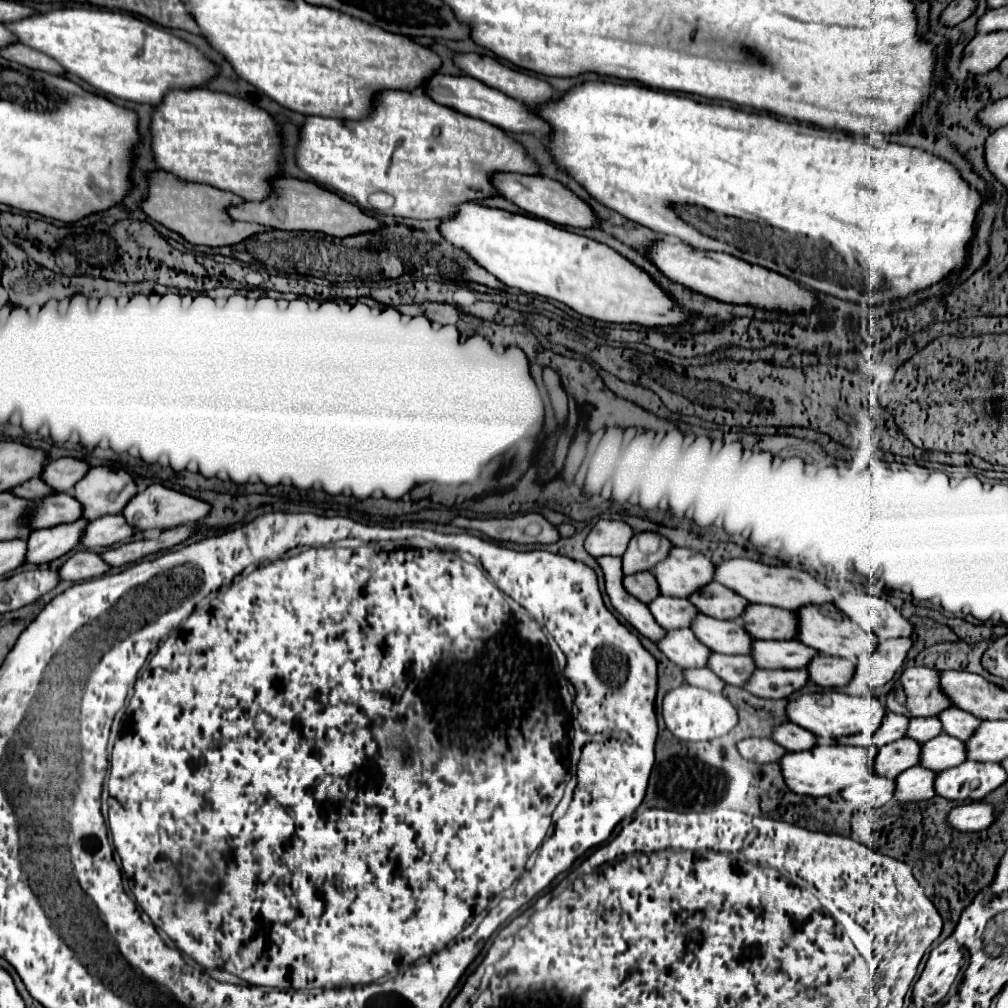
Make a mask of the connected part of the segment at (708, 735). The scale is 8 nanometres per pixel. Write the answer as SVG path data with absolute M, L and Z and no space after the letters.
M682 684L674 690L670 690L664 696L664 722L666 728L680 740L688 740L688 742L698 742L698 740L712 740L718 736L724 736L726 732L730 732L736 724L738 724L738 716L734 706L730 704L728 698L724 698L722 694L712 694L708 690L690 686L690 684Z

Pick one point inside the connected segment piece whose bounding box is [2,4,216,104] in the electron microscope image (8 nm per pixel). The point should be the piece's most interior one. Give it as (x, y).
(119, 54)

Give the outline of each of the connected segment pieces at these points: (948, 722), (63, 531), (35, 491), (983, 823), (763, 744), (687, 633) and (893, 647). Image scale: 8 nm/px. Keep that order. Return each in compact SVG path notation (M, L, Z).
M946 708L946 712L940 712L938 720L942 722L942 728L946 734L958 738L958 740L966 740L968 736L972 736L972 732L978 728L980 720L960 708Z
M76 520L72 524L60 524L54 528L46 530L34 530L28 540L28 550L26 550L26 562L30 564L46 564L52 562L66 552L70 552L84 530L88 522L86 520Z
M34 478L34 480L26 480L24 484L18 484L16 488L8 490L8 492L18 498L24 498L24 500L40 500L40 498L52 494L52 488L48 488L40 478Z
M972 802L956 806L948 812L946 822L948 826L960 830L960 832L978 832L988 828L996 820L996 812L986 802Z
M746 738L738 742L738 752L742 758L758 764L778 762L786 754L786 750L774 744L770 738Z
M690 628L668 630L666 636L656 642L656 646L680 668L702 668L710 656L710 650L704 648L700 640L696 640Z
M894 638L894 640L878 640L878 650L870 654L868 658L860 656L856 662L856 670L852 680L864 682L870 688L880 688L902 666L906 652L910 650L912 640L910 638Z

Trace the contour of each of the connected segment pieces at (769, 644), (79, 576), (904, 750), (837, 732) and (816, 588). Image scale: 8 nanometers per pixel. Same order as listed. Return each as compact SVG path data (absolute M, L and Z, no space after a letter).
M754 640L750 652L756 668L804 668L816 650L806 648L798 640Z
M78 550L74 556L70 556L62 564L58 574L60 574L62 580L80 582L80 580L90 580L90 578L96 578L96 576L102 576L108 570L110 570L110 566L106 562L102 562L102 558L98 554Z
M900 738L892 744L878 748L876 760L872 762L872 770L876 776L884 776L894 780L900 772L918 764L920 744L910 738Z
M814 692L802 694L796 700L790 700L786 706L786 716L790 722L810 730L814 736L824 736L828 740L838 736L848 736L854 732L874 734L884 718L884 704L876 696L850 696L842 692Z
M732 558L714 566L714 580L732 592L744 596L752 604L768 604L784 610L798 610L806 604L824 604L836 598L836 592L816 582L808 572L788 566L766 566L748 558Z

